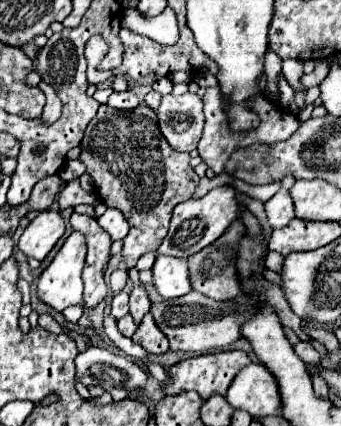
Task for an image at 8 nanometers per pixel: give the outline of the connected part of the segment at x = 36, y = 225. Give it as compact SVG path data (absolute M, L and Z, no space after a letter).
M44 210L22 232L18 248L26 256L44 260L46 254L54 248L54 244L62 238L62 234L64 234L64 218L60 216L60 212Z

